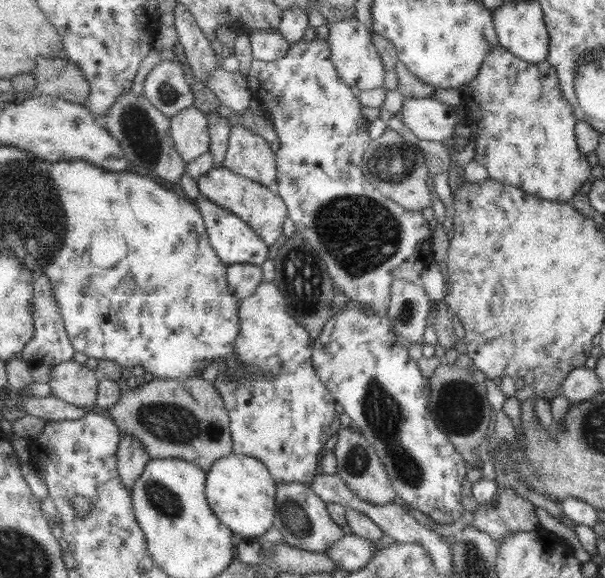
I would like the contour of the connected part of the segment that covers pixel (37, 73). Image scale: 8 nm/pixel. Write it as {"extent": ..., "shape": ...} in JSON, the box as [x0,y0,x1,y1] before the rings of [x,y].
{"extent":[33,56,91,105],"shape":[[[66,56],[39,58],[33,73],[37,83],[36,93],[66,98],[77,104],[85,105],[89,101],[91,85],[85,70]]]}

